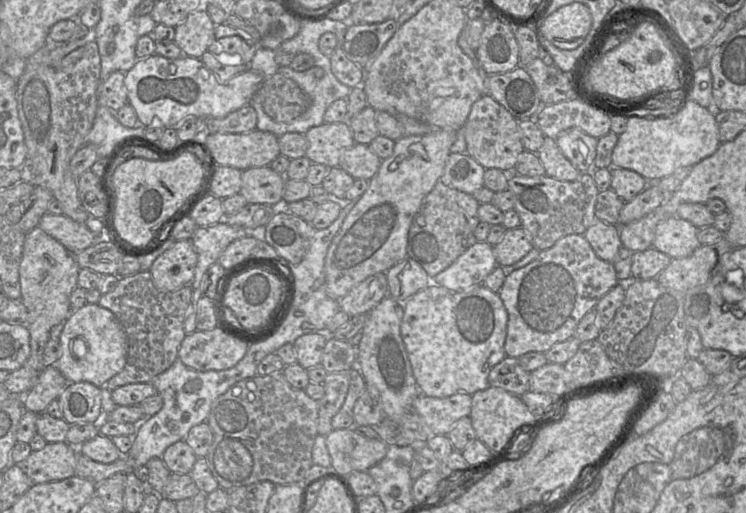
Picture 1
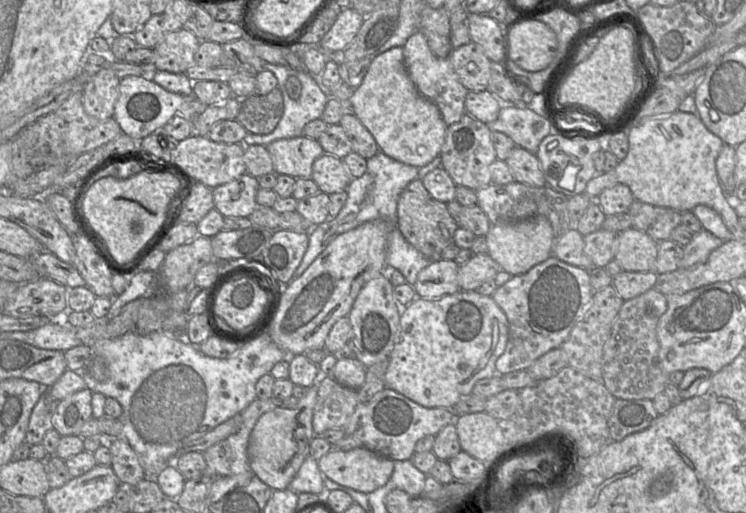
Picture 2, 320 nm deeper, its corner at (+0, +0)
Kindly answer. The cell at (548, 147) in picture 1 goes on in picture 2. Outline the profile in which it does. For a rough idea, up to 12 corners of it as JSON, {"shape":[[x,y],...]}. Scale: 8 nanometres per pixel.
{"shape":[[515,147],[505,161],[514,181],[546,185],[537,156]]}

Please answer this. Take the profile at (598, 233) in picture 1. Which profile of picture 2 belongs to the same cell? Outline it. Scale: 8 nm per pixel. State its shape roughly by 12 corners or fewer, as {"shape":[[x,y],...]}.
{"shape":[[574,227],[555,239],[552,255],[590,270],[584,236]]}

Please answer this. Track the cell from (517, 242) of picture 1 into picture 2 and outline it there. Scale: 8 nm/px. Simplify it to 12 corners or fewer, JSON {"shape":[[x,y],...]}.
{"shape":[[476,254],[459,266],[461,291],[474,291],[495,279],[500,265]]}

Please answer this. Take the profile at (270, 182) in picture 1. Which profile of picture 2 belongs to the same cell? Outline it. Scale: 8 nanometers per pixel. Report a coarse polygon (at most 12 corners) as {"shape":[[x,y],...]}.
{"shape":[[245,173],[213,188],[224,217],[249,217],[258,206],[257,178]]}

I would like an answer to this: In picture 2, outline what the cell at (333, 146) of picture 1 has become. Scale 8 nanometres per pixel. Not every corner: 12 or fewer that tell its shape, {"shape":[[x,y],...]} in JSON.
{"shape":[[304,135],[266,146],[276,174],[309,179],[324,154]]}

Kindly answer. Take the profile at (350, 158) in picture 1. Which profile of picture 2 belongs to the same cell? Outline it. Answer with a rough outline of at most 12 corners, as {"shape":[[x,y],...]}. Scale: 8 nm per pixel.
{"shape":[[328,153],[314,161],[311,178],[328,195],[352,180],[343,159]]}

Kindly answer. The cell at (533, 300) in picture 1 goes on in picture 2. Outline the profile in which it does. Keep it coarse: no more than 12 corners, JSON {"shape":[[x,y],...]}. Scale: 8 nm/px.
{"shape":[[553,255],[497,287],[497,374],[560,348],[591,304],[589,270]]}

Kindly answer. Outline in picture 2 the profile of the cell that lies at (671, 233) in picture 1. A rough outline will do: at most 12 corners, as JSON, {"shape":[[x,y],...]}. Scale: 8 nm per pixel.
{"shape":[[631,227],[617,234],[623,271],[655,271],[658,242]]}

